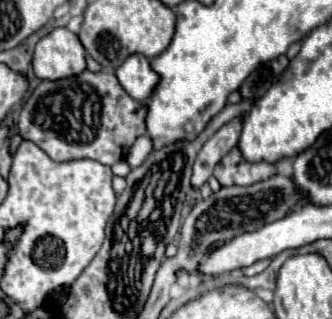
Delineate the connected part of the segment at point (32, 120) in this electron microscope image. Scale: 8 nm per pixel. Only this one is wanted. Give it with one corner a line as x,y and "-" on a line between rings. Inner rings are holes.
86,70
86,72
66,78
66,80
40,82
20,112
18,132
24,140
30,140
38,148
42,148
54,162
90,158
100,164
112,166
118,160
126,158
134,140
146,132
144,116
146,116
146,106
136,102
134,98
130,98
114,74
110,74
110,72
94,74
94,72

